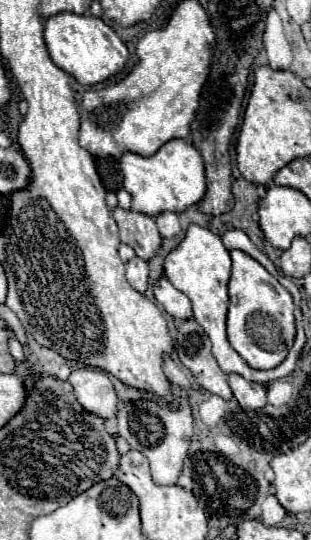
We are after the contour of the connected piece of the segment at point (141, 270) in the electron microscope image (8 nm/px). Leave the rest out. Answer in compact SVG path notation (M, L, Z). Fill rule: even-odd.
M134 257L126 263L126 279L138 291L144 293L148 287L148 265L144 259Z

